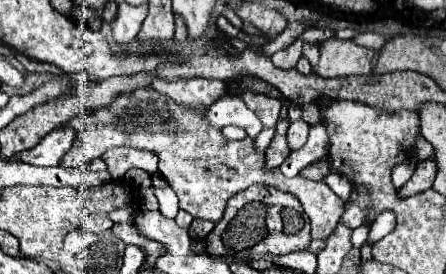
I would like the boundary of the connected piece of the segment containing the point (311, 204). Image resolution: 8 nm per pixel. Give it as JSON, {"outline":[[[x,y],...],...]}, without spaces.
{"outline":[[[152,87],[122,93],[114,97],[114,101],[110,101],[106,107],[94,109],[94,113],[86,113],[84,107],[84,111],[78,113],[74,121],[70,121],[68,127],[76,131],[76,137],[74,145],[62,157],[60,165],[88,167],[92,159],[102,157],[102,153],[112,147],[146,149],[158,155],[160,175],[178,195],[180,209],[188,211],[192,217],[218,223],[224,215],[228,199],[234,193],[244,191],[250,185],[262,183],[292,193],[310,217],[312,239],[326,241],[344,213],[344,201],[324,181],[310,181],[304,177],[288,179],[282,175],[280,169],[266,169],[264,153],[256,151],[252,137],[244,137],[242,141],[226,141],[220,129],[210,129],[210,125],[202,121],[202,113],[206,113],[206,107],[194,109],[180,105]]]}

